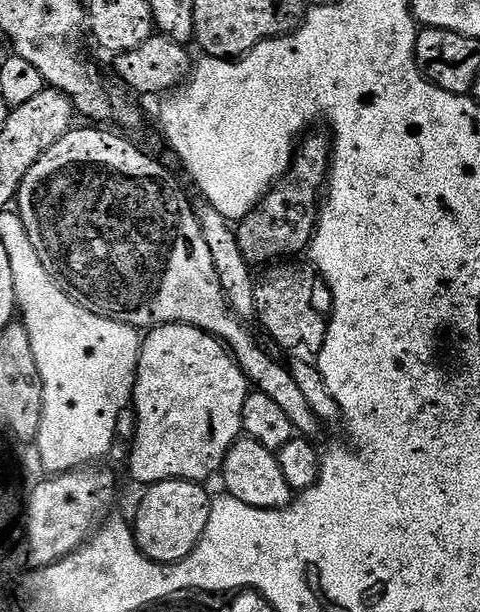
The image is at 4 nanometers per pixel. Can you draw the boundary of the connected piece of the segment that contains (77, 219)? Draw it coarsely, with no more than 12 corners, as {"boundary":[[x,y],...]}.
{"boundary":[[71,128],[16,198],[102,317],[195,325],[317,438],[232,312],[195,206],[126,137]]}

